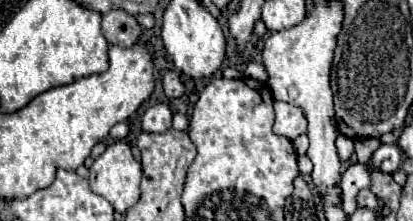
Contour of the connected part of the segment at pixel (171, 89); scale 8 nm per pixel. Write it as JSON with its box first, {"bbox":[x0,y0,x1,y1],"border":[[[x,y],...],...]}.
{"bbox":[163,71,185,99],"border":[[[167,71],[165,73],[165,77],[163,77],[163,89],[165,89],[165,95],[169,99],[177,99],[177,97],[185,95],[185,85],[183,85],[181,75],[177,71]]]}

